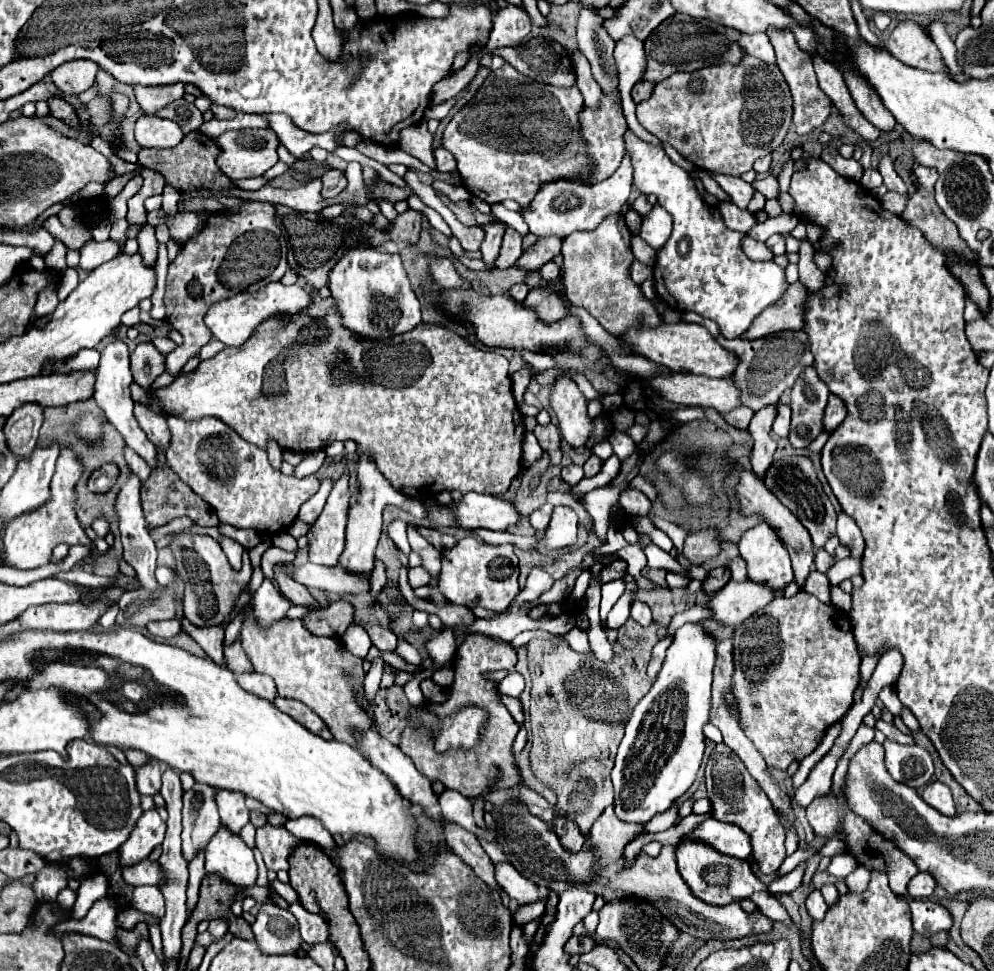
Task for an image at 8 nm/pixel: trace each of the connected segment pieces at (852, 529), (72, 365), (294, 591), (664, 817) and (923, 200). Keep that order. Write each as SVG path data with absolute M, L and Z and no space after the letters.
M838 512L838 538L840 538L840 542L848 542L848 544L858 542L862 538L856 522L850 516L846 516L844 512Z
M82 350L82 352L78 352L76 356L72 356L70 360L66 360L64 364L62 364L62 362L52 364L52 368L54 368L54 372L90 370L90 368L96 368L96 366L98 366L98 360L100 360L98 350Z
M274 568L274 578L278 580L282 594L284 594L294 606L306 606L306 608L310 608L310 610L318 610L318 608L320 608L318 600L310 596L308 588L302 586L302 584L298 584L298 582L294 582L286 572Z
M672 806L668 812L654 816L650 822L646 822L646 824L644 824L644 832L650 832L650 834L652 834L652 832L668 830L668 828L674 824L676 814L678 814L678 810L676 810L676 806Z
M918 164L918 166L914 168L914 174L918 176L918 186L916 186L914 196L910 196L908 206L906 206L906 212L902 214L902 218L904 218L908 224L912 224L914 228L922 230L922 234L924 234L938 250L942 250L944 254L960 254L960 256L964 256L964 258L976 260L976 254L974 254L970 248L966 248L966 242L958 236L958 230L956 230L954 222L950 222L950 220L942 214L942 210L938 208L938 204L936 204L936 200L934 200L934 182L936 182L936 178L938 178L936 168L928 168L928 166Z

